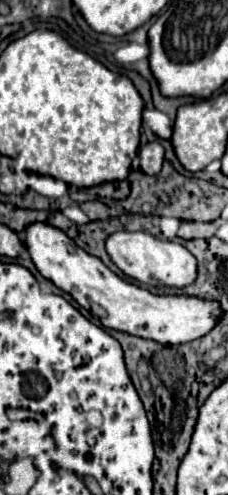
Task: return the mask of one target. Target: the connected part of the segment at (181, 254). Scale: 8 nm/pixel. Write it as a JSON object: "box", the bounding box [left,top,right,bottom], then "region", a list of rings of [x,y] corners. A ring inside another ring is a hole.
{"box":[105,232,197,288],"region":[[[117,232],[107,238],[105,244],[111,260],[123,270],[129,278],[149,284],[149,286],[171,286],[185,288],[197,280],[197,260],[181,244],[171,240],[161,240],[149,232]]]}

